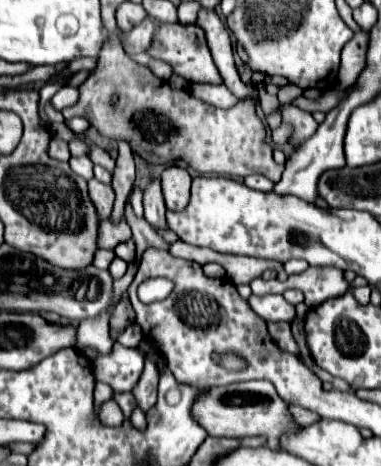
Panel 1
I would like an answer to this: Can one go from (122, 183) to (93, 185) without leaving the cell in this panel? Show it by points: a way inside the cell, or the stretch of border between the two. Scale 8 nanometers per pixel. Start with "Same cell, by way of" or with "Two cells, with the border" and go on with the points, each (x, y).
Two cells, with the border (110, 219), (113, 204), (116, 198), (113, 187), (111, 185)

